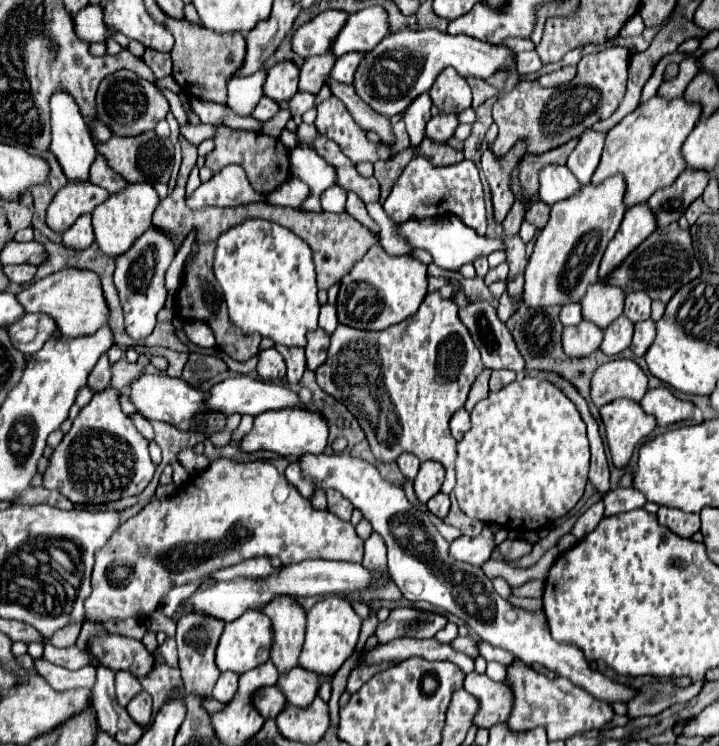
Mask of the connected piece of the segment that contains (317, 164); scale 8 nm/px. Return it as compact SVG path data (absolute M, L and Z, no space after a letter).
M296 146L290 152L290 170L292 170L292 176L304 180L310 186L310 194L302 202L300 210L322 212L320 194L326 188L334 186L334 178L336 178L336 172L332 172L332 166L324 164L324 160L320 160L320 156L312 152L312 148Z

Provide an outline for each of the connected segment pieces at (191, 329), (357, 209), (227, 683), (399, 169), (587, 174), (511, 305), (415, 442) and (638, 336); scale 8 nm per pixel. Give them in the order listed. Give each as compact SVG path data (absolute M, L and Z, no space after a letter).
M188 322L184 326L186 330L186 336L192 344L200 346L200 348L214 348L216 342L214 342L214 336L212 336L212 330L206 326L206 324L196 324L196 322Z
M352 191L348 192L348 198L346 198L346 212L348 212L354 220L358 220L364 228L368 228L370 234L378 236L378 232L380 232L378 224L368 216L365 204L360 200L358 195L354 194Z
M224 672L224 674L220 674L220 678L214 686L212 698L222 702L222 704L228 704L234 698L236 690L238 690L238 676L232 674L232 672Z
M410 148L395 153L392 160L388 160L388 162L376 162L374 164L374 176L376 176L378 184L380 184L380 202L386 200L386 196L392 190L394 182L398 180L398 176L402 174L404 168L412 159L413 154L409 151Z
M586 130L582 134L576 150L570 154L566 166L570 168L570 172L576 176L576 180L580 184L590 182L590 178L592 178L598 162L600 162L604 138L606 138L606 134L596 134L592 130Z
M504 292L500 296L500 304L498 304L498 316L500 316L500 320L506 322L508 316L512 316L520 308L520 304L522 304L522 296L520 296L518 302L512 302L512 298L508 296L508 292Z
M430 292L414 316L384 332L364 332L338 324L332 334L328 360L316 370L316 382L326 394L334 396L356 416L378 460L394 462L404 452L416 454L422 462L436 460L446 470L442 492L450 494L456 482L456 440L452 440L452 434L448 432L448 420L464 406L470 386L482 370L480 352L474 346L470 332L460 324L458 306L452 300L444 300L438 292Z
M644 320L640 324L634 324L634 338L632 338L630 350L636 356L644 356L646 350L650 348L654 336L656 336L656 328L654 328L654 322L652 320Z

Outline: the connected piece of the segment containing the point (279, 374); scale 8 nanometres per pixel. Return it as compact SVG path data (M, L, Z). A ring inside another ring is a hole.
M270 348L270 350L262 350L258 354L256 370L262 380L278 380L278 378L284 378L286 364L284 364L284 358L278 354L278 350Z

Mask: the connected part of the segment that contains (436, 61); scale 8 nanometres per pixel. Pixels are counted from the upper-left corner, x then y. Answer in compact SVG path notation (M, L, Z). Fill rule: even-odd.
M436 28L398 30L392 36L386 36L372 52L366 52L366 56L356 56L356 52L352 52L352 56L340 56L330 76L344 84L352 84L354 76L358 98L364 100L374 112L392 118L402 114L420 94L428 92L434 84L434 78L444 68L452 66L464 78L488 78L494 72L506 68L512 58L514 54L506 46L484 44L480 40L472 40L470 36L450 36ZM356 64L360 66L356 68Z

